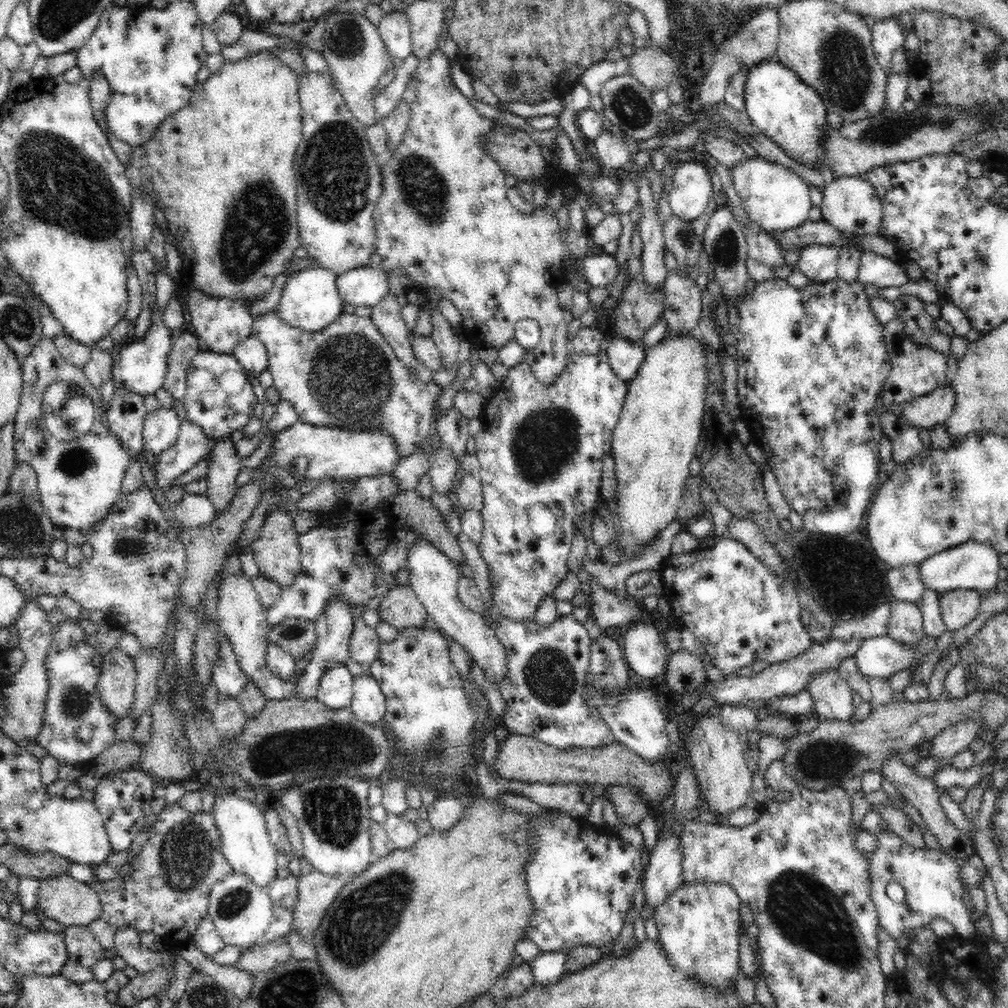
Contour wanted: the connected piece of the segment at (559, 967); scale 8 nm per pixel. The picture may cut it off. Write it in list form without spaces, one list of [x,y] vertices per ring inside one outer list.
[[[541,952],[530,965],[532,984],[547,985],[556,982],[564,974],[564,966],[569,954],[560,952]]]

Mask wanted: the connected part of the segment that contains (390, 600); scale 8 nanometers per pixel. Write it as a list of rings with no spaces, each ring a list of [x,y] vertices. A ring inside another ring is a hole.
[[[409,584],[396,585],[381,598],[377,610],[378,620],[399,630],[421,628],[428,616],[422,601]]]

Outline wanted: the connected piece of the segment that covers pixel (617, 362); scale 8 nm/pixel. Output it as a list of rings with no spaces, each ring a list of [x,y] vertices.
[[[613,333],[606,350],[612,370],[622,381],[630,382],[645,357],[645,347]]]

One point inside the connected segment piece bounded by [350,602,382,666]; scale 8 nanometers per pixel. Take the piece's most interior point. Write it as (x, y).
(365, 643)

